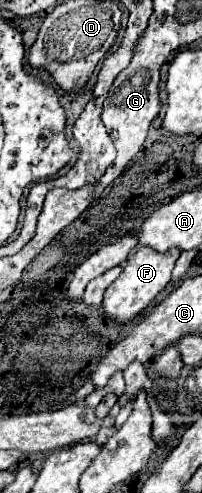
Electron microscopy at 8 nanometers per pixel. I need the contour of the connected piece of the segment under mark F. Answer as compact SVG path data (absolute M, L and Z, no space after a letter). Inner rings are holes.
M142 246L134 256L128 258L122 274L106 290L104 302L102 302L104 314L108 314L108 318L118 320L118 322L128 322L128 320L136 318L168 286L168 282L172 280L172 268L174 268L178 256L180 256L180 250L176 250L176 248L160 254L160 252L152 250L150 246Z

